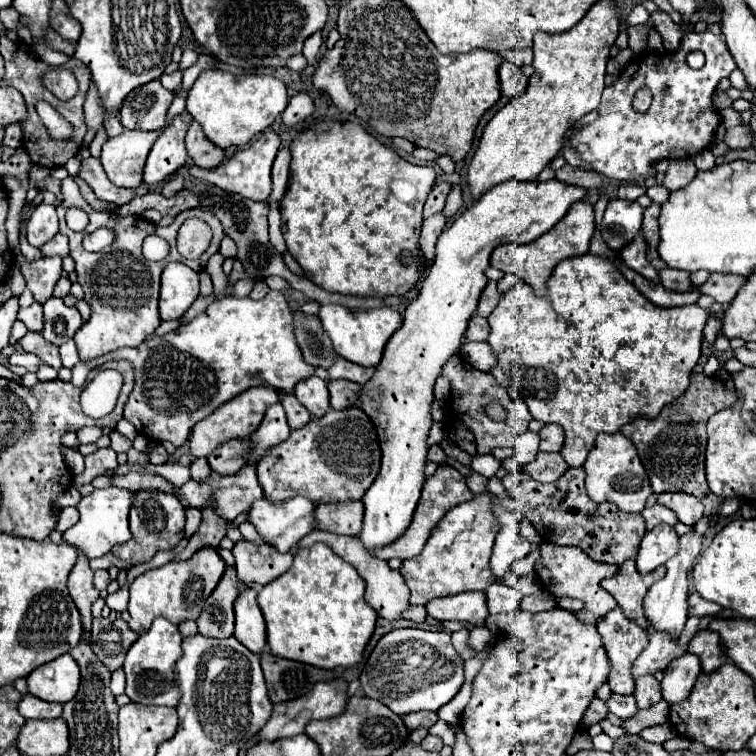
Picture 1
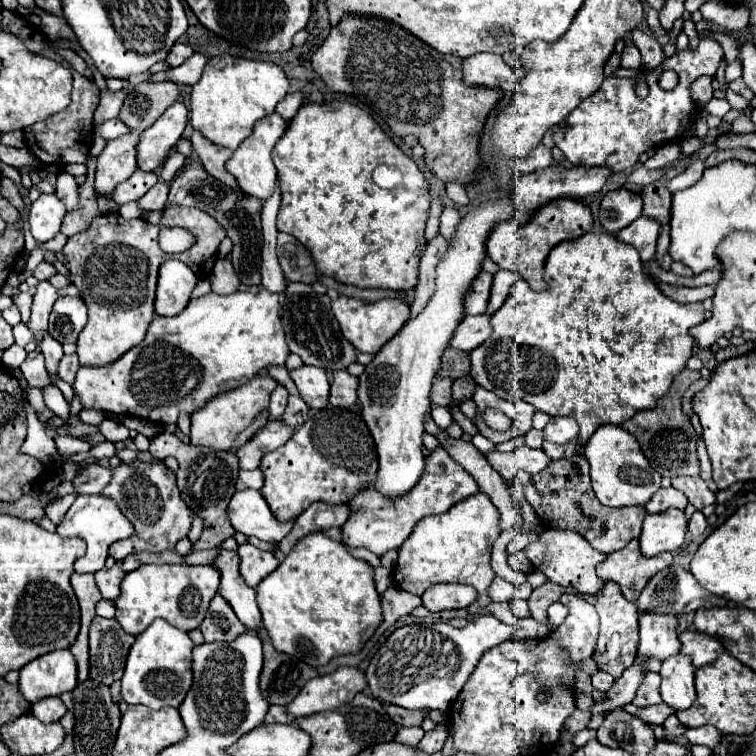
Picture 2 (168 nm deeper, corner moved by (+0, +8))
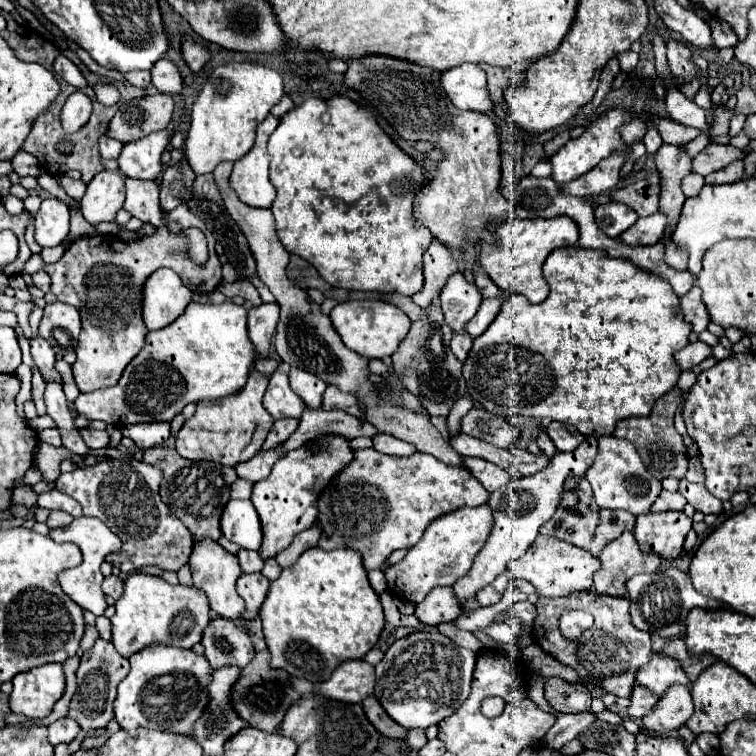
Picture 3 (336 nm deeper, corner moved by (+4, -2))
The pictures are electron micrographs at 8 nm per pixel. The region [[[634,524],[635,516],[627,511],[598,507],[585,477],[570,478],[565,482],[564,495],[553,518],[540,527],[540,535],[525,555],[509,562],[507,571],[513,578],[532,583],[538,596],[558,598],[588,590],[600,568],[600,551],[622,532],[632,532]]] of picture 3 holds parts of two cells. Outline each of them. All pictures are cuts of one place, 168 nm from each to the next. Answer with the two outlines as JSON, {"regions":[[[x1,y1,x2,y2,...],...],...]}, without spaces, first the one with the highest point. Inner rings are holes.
{"regions":[[[585,477,570,478,565,482,564,495,540,534,549,535,573,543,576,547,589,551,590,555,599,556,606,544,617,539,624,531,632,532,635,516,624,510,605,509,597,506,592,487]],[[540,534,525,555,509,562,507,571,513,578,525,579,532,583,538,596,558,598,571,595,574,591,592,588,594,573,599,568,598,556,590,555,589,551,568,541]]]}

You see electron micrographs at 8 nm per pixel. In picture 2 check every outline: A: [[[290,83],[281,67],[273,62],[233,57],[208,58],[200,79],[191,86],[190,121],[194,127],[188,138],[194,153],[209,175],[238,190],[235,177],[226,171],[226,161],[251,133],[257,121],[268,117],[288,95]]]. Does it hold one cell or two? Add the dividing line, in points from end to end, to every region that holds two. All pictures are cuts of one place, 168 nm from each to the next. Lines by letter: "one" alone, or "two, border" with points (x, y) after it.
A: two, border (194, 128), (212, 142), (232, 150)

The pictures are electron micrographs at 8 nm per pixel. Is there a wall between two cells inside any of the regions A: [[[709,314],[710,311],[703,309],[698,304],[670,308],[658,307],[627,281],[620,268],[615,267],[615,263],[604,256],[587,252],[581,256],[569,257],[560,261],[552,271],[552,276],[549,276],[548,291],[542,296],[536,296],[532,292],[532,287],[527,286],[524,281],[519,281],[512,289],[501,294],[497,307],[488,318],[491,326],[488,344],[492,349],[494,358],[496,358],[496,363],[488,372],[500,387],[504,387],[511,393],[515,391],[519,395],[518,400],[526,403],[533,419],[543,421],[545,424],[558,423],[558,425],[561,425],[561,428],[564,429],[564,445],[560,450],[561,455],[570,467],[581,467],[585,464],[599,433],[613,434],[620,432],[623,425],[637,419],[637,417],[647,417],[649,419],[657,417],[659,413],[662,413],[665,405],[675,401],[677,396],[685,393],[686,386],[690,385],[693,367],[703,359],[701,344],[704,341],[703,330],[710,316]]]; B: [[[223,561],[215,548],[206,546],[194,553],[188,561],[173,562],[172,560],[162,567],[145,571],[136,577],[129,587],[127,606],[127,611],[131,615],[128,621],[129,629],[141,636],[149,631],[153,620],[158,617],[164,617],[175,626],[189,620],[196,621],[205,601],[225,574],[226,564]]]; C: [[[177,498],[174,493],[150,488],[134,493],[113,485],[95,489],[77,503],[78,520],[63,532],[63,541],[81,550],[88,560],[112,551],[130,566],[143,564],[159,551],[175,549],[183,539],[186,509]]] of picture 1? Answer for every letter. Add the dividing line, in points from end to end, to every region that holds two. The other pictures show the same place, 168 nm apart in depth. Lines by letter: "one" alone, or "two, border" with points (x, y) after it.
A: one
B: one
C: two, border (133, 493), (128, 511), (128, 525), (131, 537), (125, 542), (117, 543), (112, 550)

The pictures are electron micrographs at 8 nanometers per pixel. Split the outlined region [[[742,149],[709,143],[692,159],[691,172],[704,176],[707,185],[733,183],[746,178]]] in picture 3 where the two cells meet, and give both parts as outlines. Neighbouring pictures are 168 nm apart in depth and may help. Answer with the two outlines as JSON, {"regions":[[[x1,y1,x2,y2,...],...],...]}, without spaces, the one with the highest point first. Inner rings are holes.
{"regions":[[[709,143,692,159,691,172,706,176,723,169,732,161,743,160,744,157,743,150,733,145]],[[737,159,732,161,729,165,719,169,716,173,711,173,704,176,707,185,718,185,724,183,733,183,734,181,741,181,746,178,743,160]]]}

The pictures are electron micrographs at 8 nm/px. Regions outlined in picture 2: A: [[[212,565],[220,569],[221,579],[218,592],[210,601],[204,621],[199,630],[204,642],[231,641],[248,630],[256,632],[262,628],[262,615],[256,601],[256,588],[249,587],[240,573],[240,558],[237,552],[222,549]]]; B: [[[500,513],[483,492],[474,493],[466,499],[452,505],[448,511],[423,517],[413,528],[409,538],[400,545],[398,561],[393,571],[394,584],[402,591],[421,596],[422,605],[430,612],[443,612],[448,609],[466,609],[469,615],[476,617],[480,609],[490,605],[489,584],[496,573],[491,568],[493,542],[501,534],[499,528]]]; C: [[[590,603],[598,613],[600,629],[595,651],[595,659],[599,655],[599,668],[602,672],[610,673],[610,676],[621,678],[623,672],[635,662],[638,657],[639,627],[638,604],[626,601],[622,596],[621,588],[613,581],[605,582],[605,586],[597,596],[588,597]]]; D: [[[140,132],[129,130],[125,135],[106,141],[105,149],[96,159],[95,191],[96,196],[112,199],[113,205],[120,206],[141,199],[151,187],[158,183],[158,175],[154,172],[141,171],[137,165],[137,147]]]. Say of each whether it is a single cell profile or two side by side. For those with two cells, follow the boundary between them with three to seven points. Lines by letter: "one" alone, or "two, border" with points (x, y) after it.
A: two, border (218, 591), (233, 611), (247, 630)
B: two, border (421, 596), (431, 584), (438, 582), (470, 584), (476, 590), (477, 599), (466, 609)
C: one
D: two, border (138, 168), (123, 180), (109, 196)

